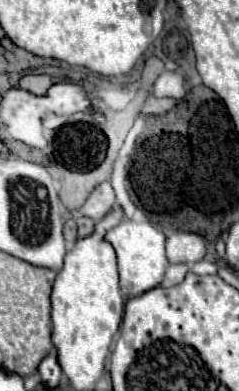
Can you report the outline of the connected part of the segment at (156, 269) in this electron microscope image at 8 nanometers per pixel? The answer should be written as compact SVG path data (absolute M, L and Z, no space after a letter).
M121 222L105 234L105 240L117 252L117 266L119 266L119 286L125 296L139 296L153 286L159 286L163 274L169 266L165 258L165 234L157 230L149 222Z

